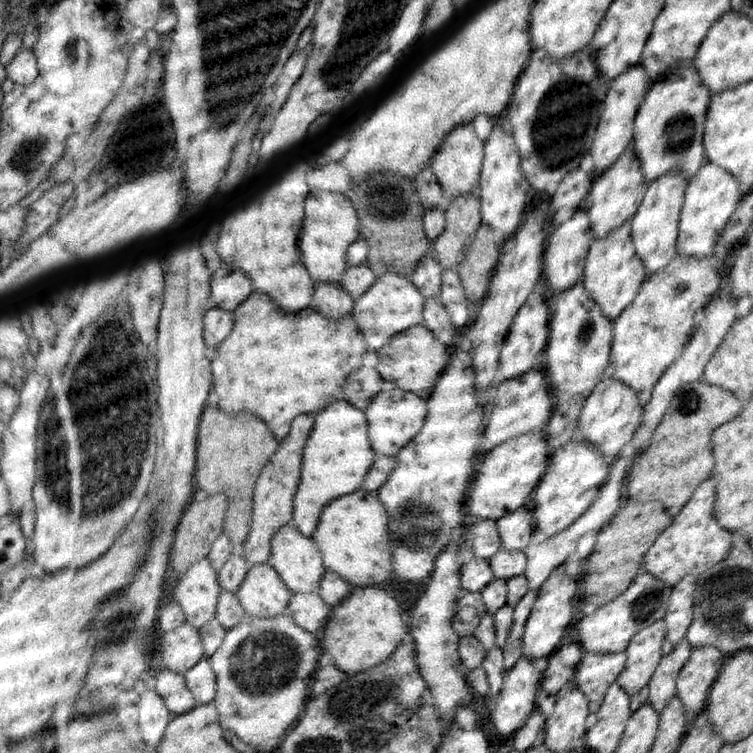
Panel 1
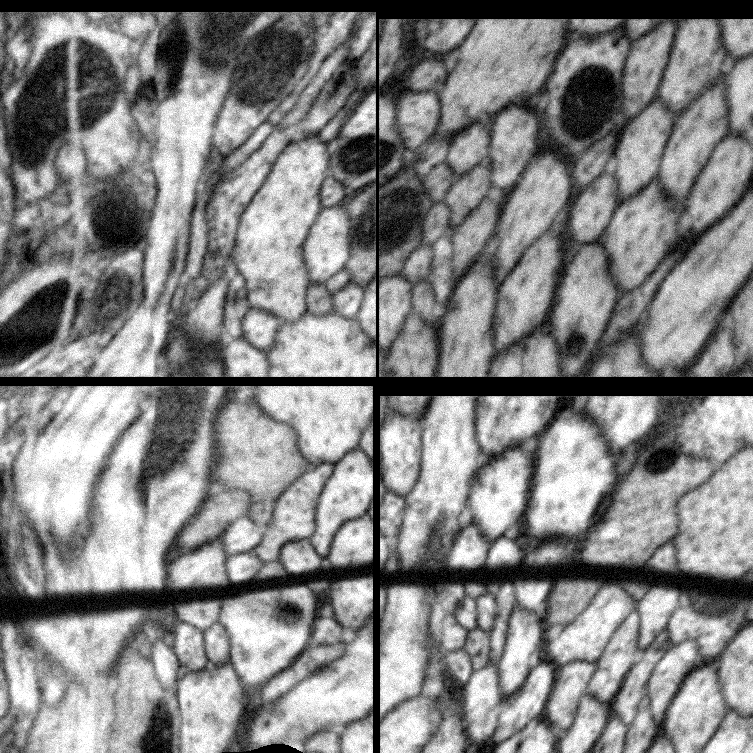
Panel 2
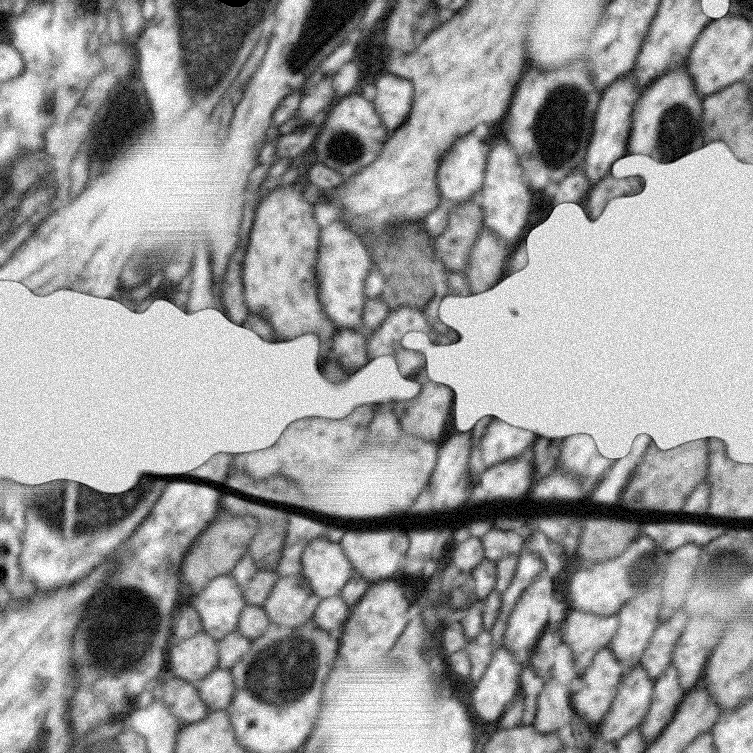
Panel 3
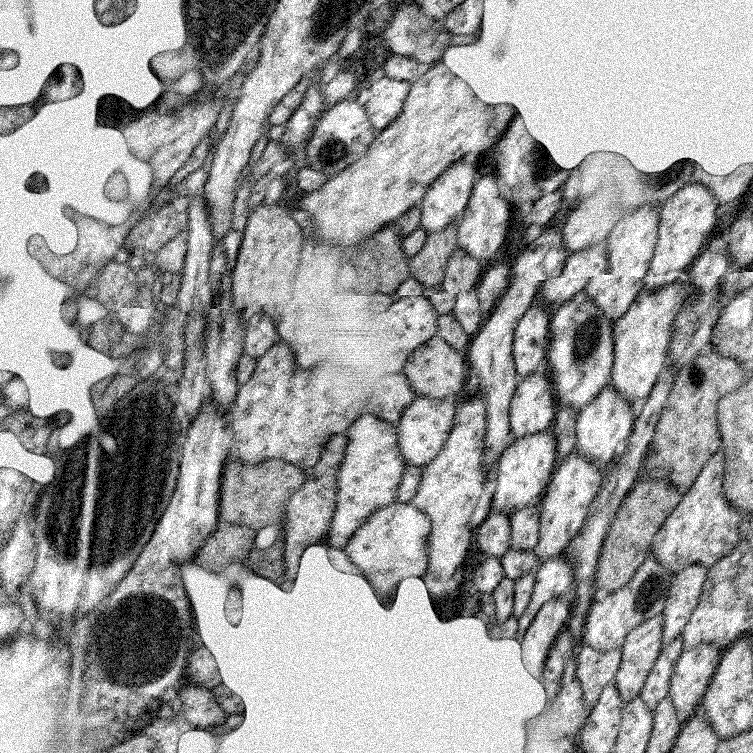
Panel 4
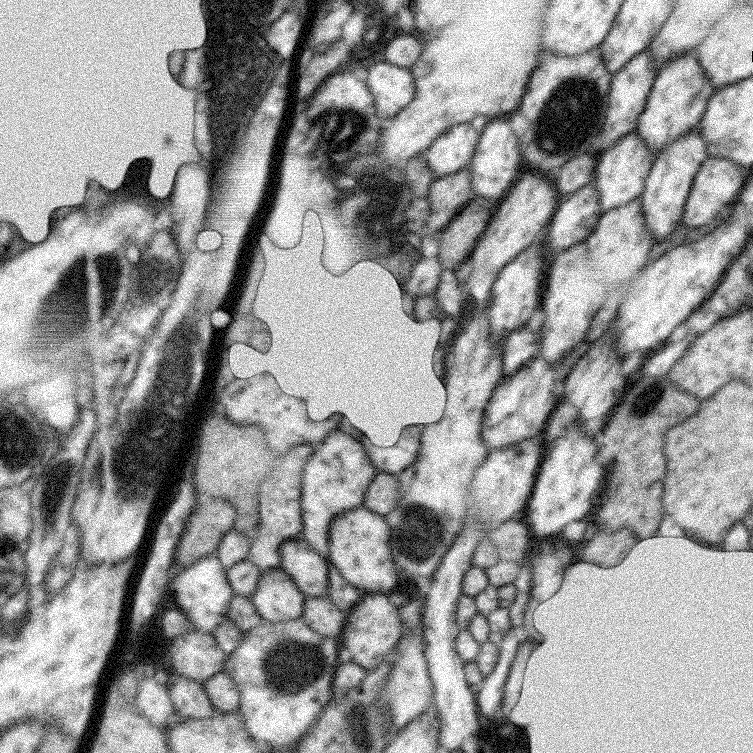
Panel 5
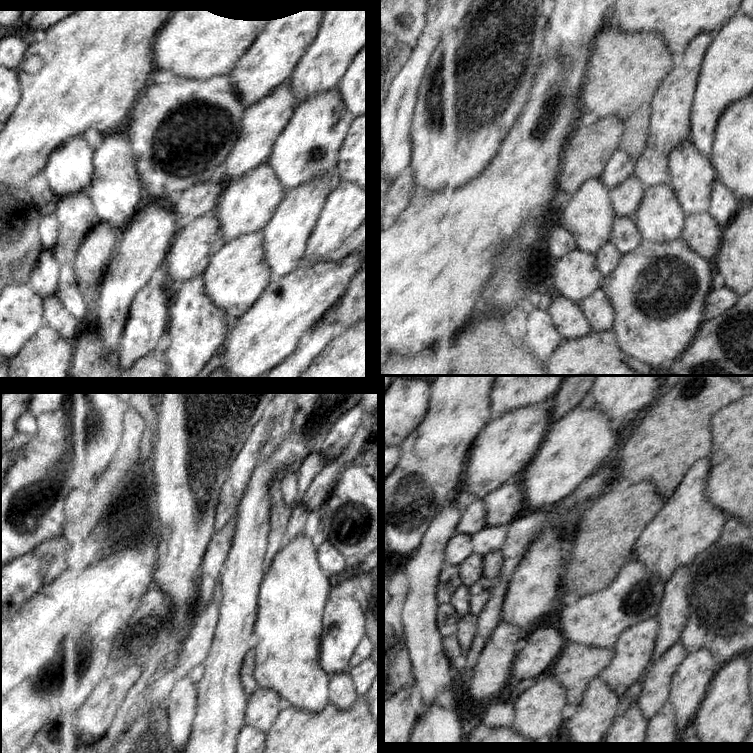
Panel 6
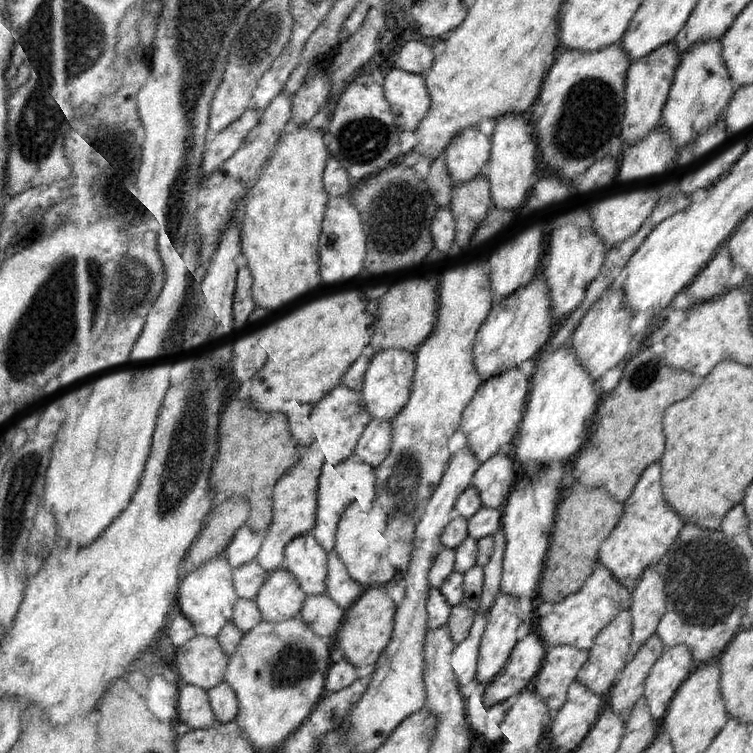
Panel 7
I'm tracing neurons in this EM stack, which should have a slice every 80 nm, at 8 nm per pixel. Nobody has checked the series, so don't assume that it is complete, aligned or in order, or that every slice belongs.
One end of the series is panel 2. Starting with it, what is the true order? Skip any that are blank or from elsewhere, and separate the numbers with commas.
2, 7, 5, 6, 1, 3, 4

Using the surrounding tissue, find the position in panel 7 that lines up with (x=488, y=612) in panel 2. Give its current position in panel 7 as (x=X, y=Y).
(x=477, y=585)

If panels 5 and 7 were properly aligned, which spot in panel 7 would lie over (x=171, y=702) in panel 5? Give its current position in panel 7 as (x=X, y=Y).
(x=177, y=712)

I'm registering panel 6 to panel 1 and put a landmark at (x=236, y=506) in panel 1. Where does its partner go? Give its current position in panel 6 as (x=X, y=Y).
(x=631, y=129)

